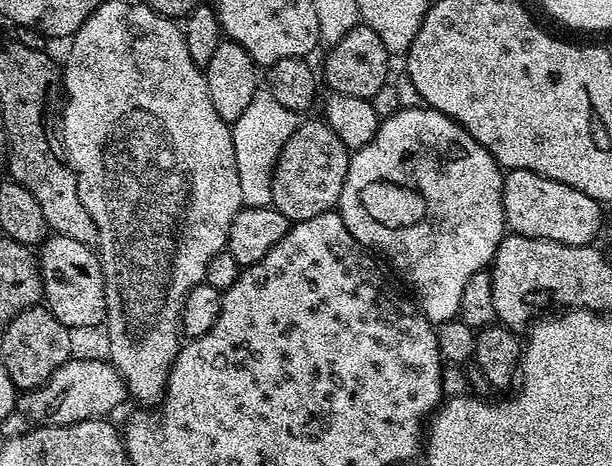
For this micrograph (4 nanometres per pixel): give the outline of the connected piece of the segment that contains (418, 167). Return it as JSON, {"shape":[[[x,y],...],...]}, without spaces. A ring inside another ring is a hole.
{"shape":[[[421,105],[418,107],[400,107],[392,116],[385,118],[376,131],[375,137],[366,145],[355,148],[348,160],[348,172],[346,173],[346,185],[342,185],[342,197],[338,204],[338,210],[342,221],[346,221],[346,229],[366,249],[377,247],[391,265],[400,273],[405,283],[414,291],[413,296],[420,310],[433,325],[445,323],[459,316],[462,292],[466,283],[474,273],[487,268],[491,259],[495,257],[498,245],[504,240],[506,224],[504,222],[504,175],[496,158],[492,156],[460,123],[455,123],[449,115],[438,109]]]}

